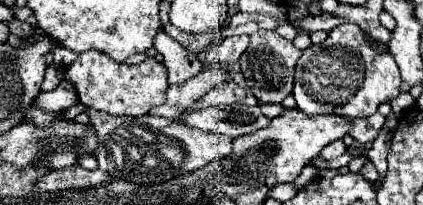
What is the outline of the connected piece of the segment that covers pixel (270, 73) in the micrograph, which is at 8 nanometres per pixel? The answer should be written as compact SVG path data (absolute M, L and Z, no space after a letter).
M259 30L251 34L251 42L247 48L247 56L239 58L241 72L245 76L247 86L253 90L259 104L281 104L285 96L293 90L293 70L299 60L301 50L293 46L293 42L285 40L273 30Z

